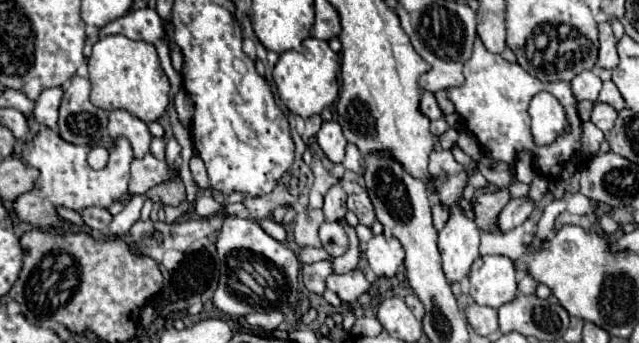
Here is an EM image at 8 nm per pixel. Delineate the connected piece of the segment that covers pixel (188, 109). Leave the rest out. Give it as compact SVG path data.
M179 90L173 98L175 102L175 110L177 110L177 116L179 116L179 122L183 128L191 128L191 116L195 112L195 104L191 104L191 98L187 96L185 90Z

